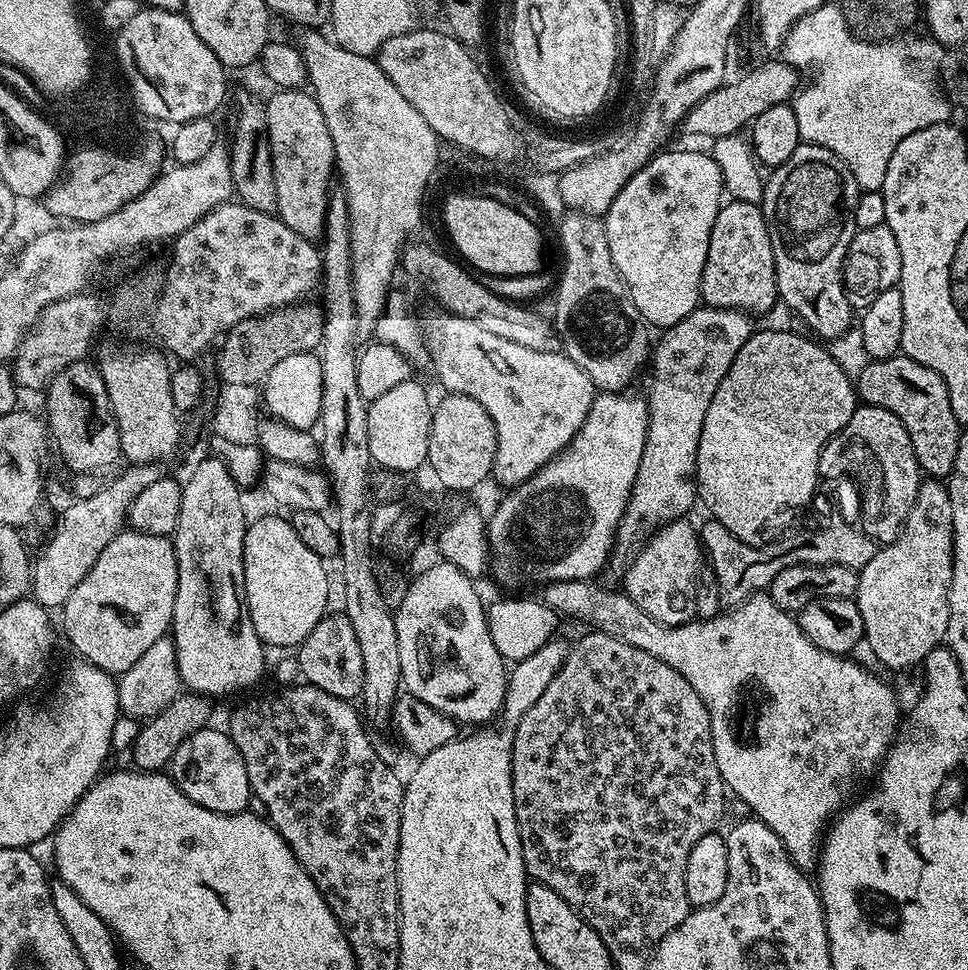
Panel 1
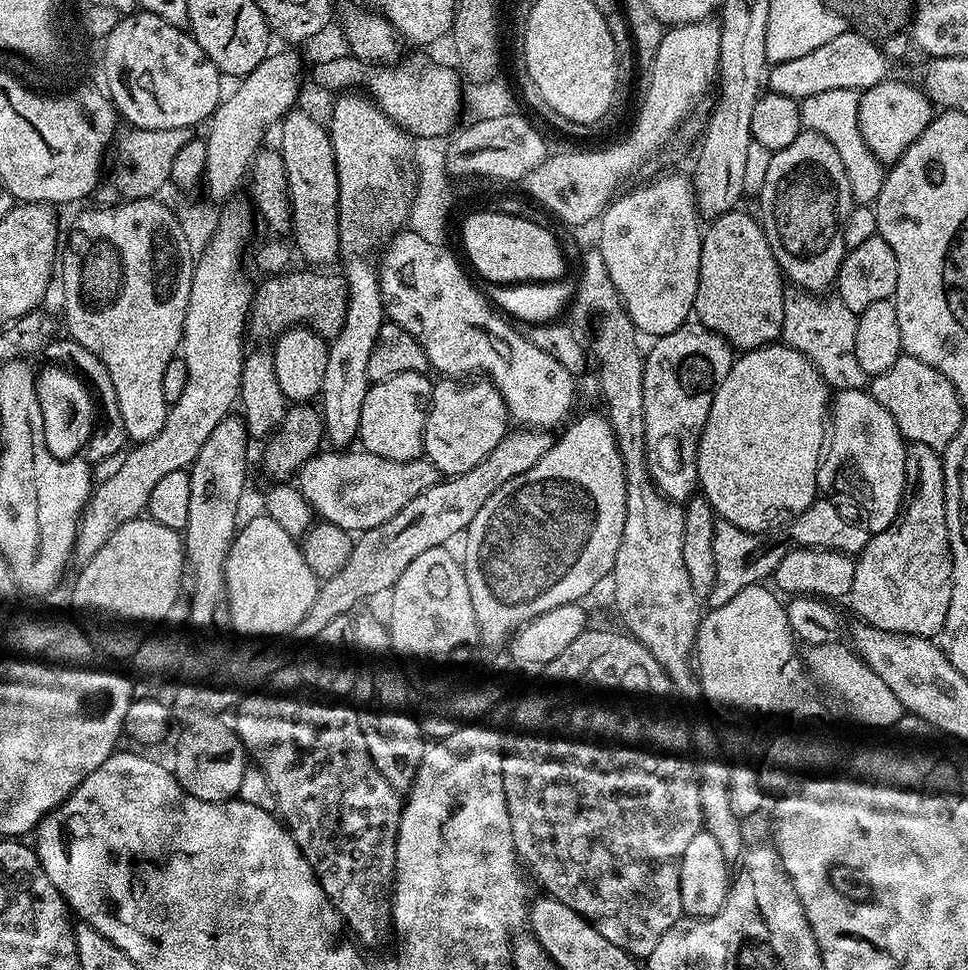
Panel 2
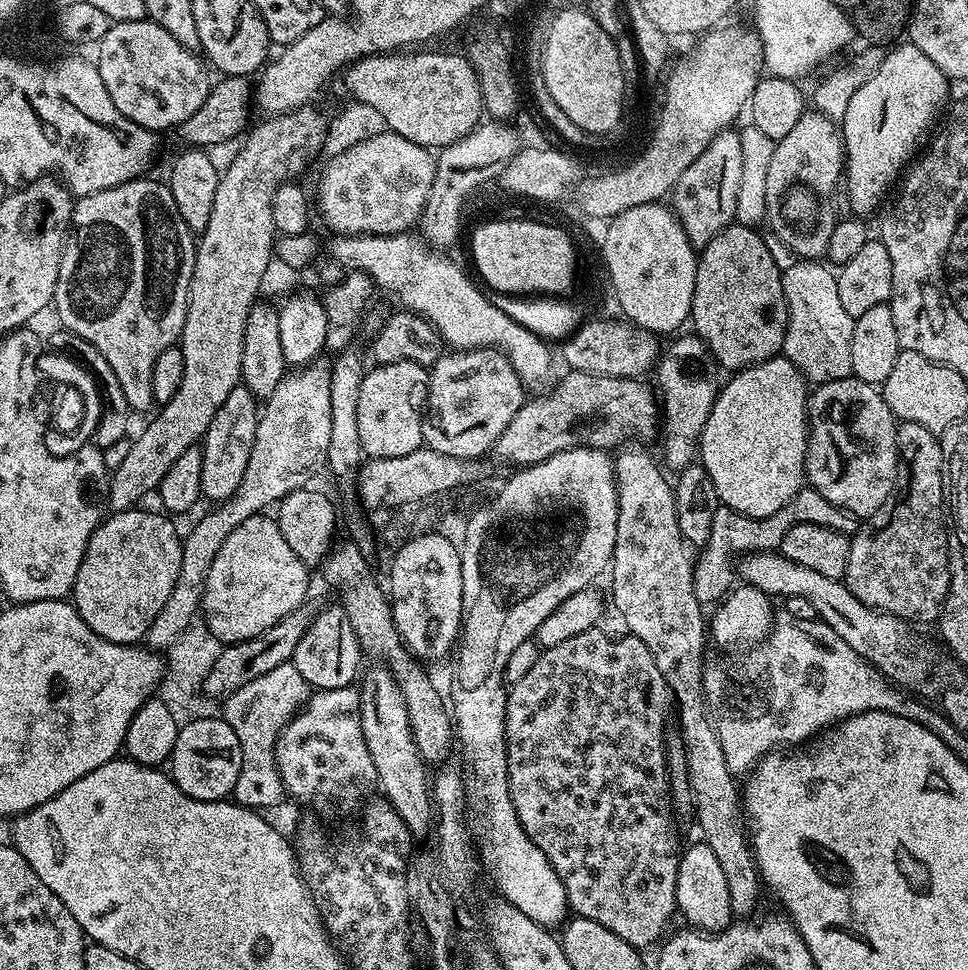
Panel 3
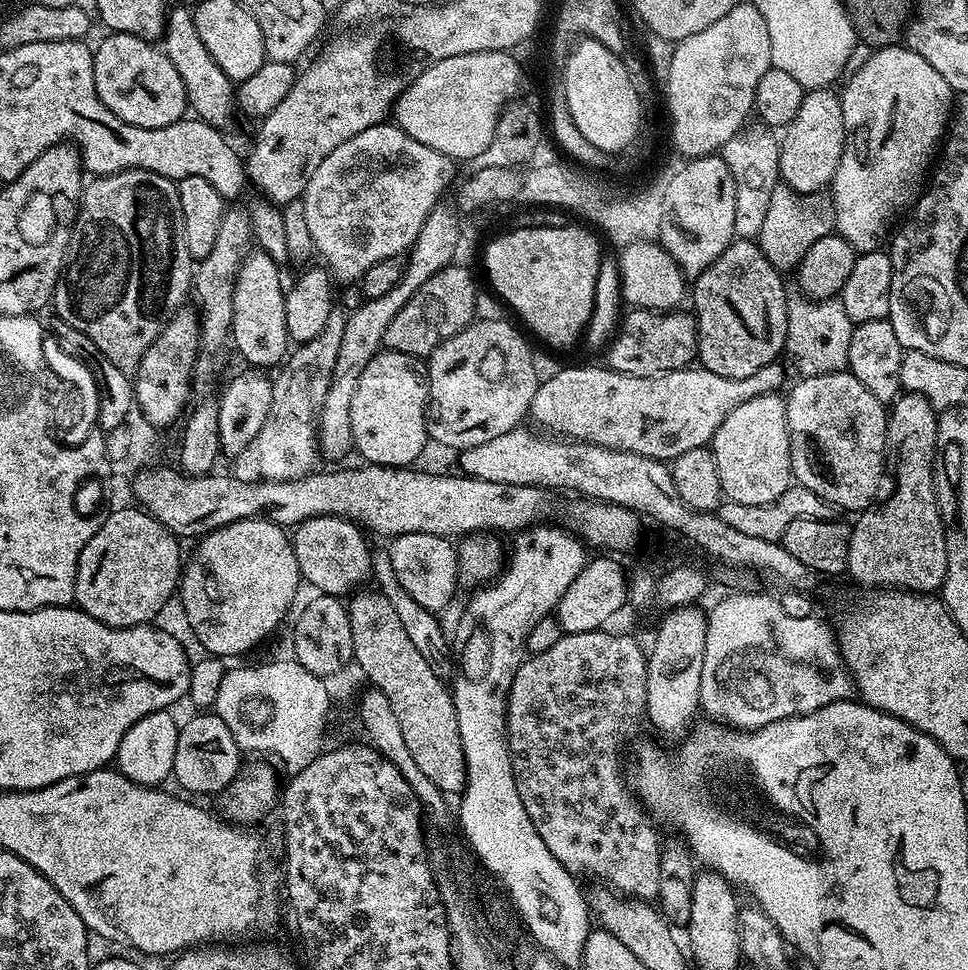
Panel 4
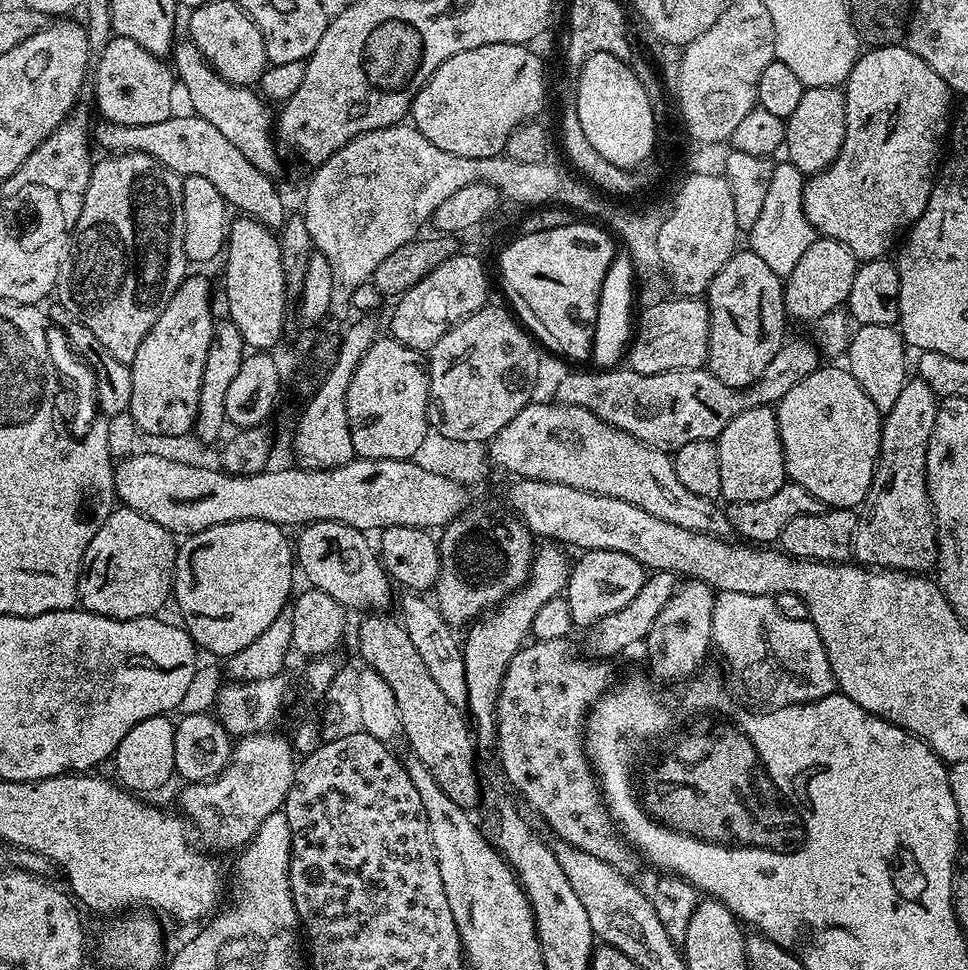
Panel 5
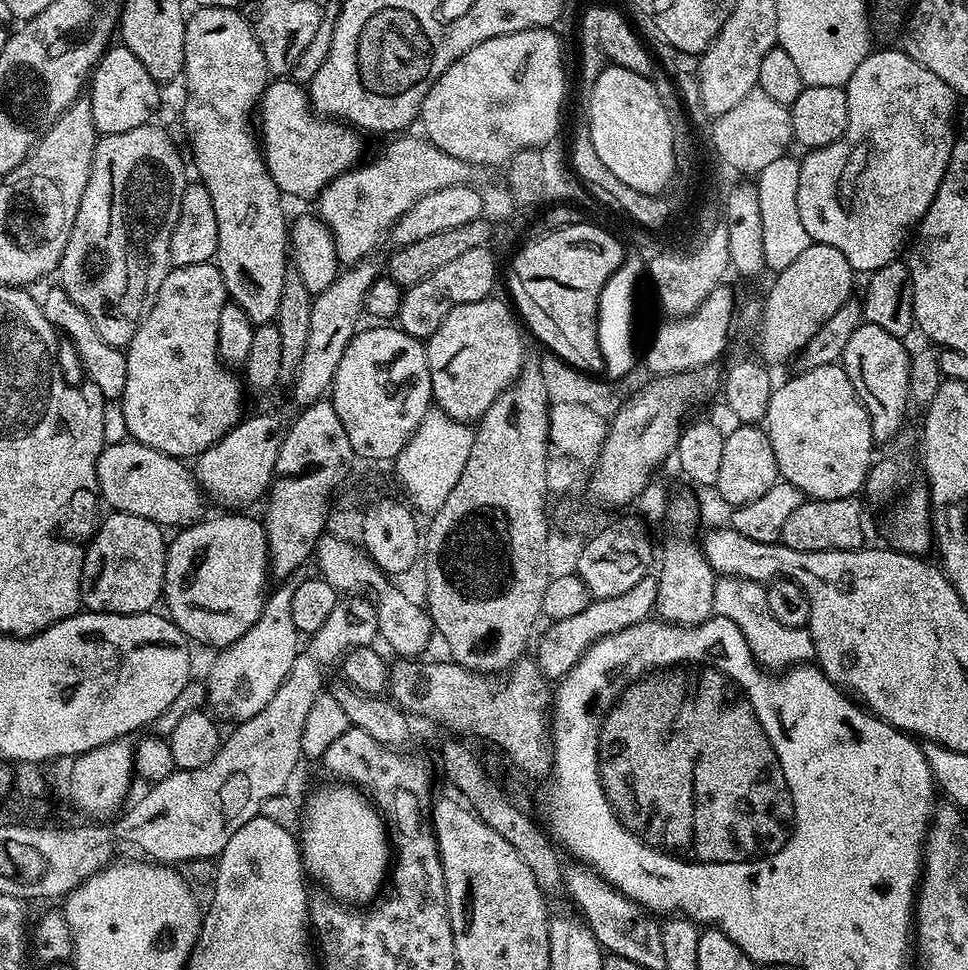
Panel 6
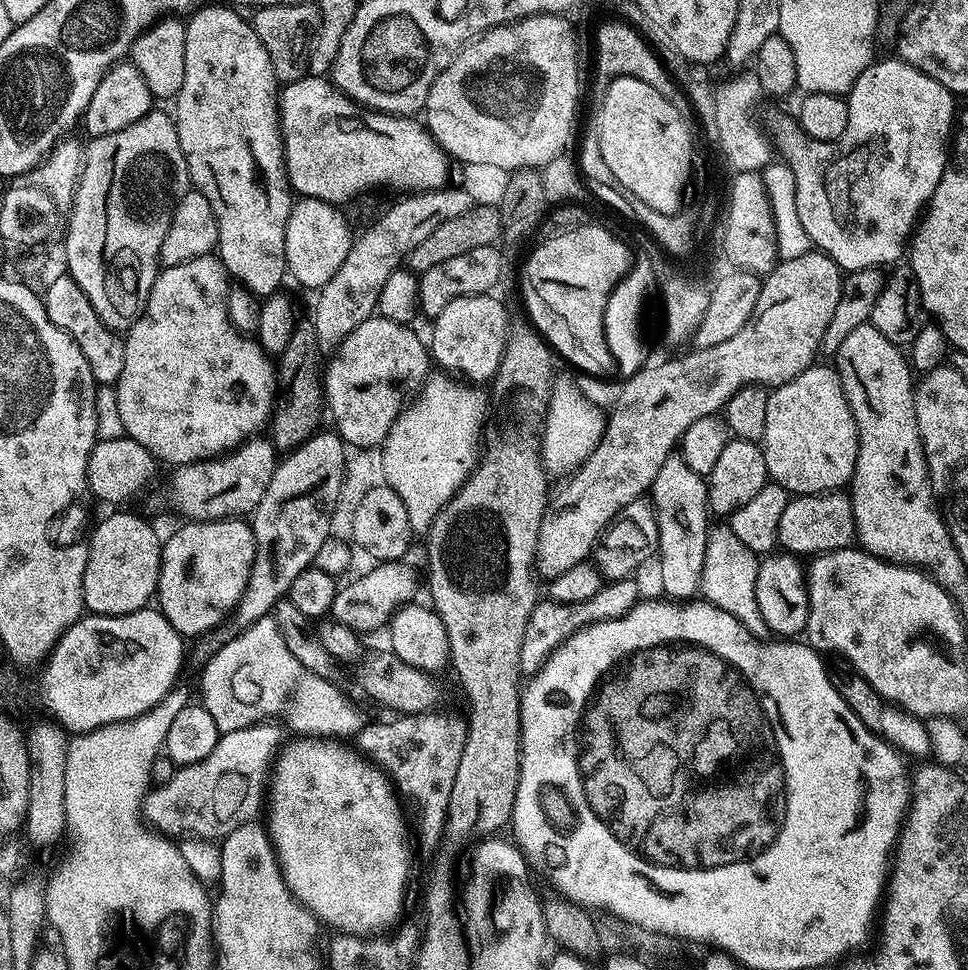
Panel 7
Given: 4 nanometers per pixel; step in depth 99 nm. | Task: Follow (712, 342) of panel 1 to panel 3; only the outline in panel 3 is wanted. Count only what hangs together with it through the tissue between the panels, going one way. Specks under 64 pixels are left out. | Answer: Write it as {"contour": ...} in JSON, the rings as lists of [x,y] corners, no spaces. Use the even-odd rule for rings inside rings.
{"contour":[[[695,334],[679,336],[675,337],[677,340],[669,348],[667,345],[661,351],[654,369],[654,388],[662,409],[663,463],[668,463],[673,470],[682,469],[697,459],[700,435],[722,387],[721,366],[704,341]]]}

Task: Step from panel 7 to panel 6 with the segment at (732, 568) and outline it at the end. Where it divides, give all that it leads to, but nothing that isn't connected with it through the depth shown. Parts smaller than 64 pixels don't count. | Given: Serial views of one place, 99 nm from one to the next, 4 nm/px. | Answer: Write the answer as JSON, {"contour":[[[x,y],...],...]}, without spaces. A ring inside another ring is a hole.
{"contour":[[[720,576],[714,586],[712,606],[715,615],[730,618],[730,622],[738,626],[742,638],[746,640],[746,646],[750,648],[750,654],[765,670],[787,670],[809,663],[815,657],[816,647],[807,627],[782,626],[782,622],[778,622],[774,614],[770,614],[768,593],[765,585],[759,580],[739,580],[733,576]]]}

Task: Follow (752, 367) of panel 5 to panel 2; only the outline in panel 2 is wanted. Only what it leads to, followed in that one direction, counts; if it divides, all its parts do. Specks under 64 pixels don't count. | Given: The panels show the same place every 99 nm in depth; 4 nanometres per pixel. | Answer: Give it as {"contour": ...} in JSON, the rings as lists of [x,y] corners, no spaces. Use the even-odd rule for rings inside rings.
{"contour":[[[733,210],[703,229],[694,316],[740,352],[781,339],[786,281],[770,250],[764,225],[755,215]]]}

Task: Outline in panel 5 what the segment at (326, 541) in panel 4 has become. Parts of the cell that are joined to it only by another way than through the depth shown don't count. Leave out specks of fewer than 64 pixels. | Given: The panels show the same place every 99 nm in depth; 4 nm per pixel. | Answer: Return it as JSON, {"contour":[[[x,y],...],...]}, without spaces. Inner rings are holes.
{"contour":[[[319,520],[303,525],[300,537],[294,540],[294,560],[304,571],[307,583],[334,598],[346,610],[384,610],[392,600],[393,581],[385,567],[380,563],[377,549],[368,541],[369,537],[359,528],[334,522]]]}

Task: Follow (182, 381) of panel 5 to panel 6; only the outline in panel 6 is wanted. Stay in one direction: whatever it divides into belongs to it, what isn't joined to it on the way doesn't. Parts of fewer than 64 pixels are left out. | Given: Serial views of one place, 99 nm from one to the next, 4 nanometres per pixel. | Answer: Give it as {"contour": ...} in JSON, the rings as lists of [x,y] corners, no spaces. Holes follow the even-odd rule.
{"contour":[[[215,263],[176,266],[166,274],[154,310],[146,314],[126,349],[126,390],[118,403],[131,439],[167,456],[196,458],[240,423],[245,415],[246,388],[218,354],[218,318],[222,318],[222,306],[227,300],[224,279]]]}

